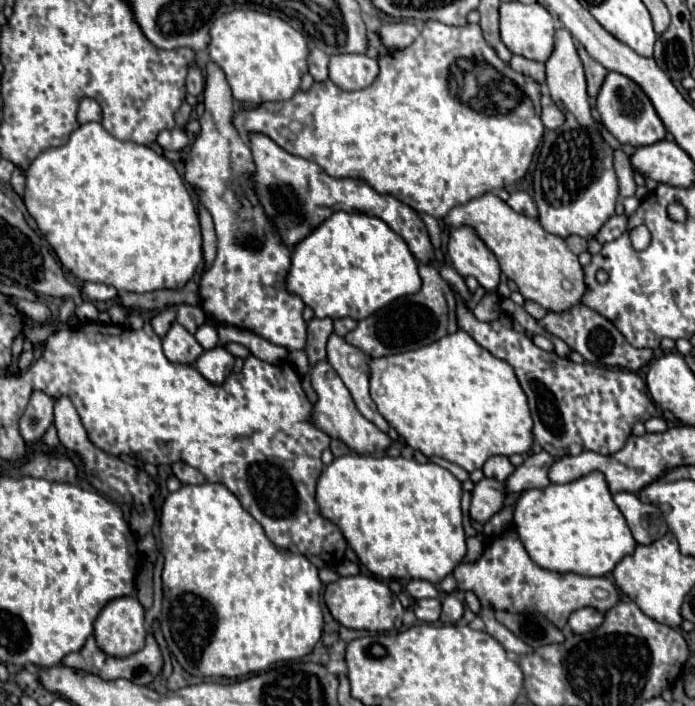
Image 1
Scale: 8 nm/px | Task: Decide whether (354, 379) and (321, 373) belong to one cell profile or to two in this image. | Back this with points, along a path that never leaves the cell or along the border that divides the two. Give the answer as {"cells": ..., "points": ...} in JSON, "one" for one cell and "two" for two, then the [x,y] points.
{"cells":"two","points":[[327,361],[336,370],[338,376],[342,378],[346,388],[350,390],[350,394],[356,403],[356,408],[362,413],[362,416],[379,428]]}

